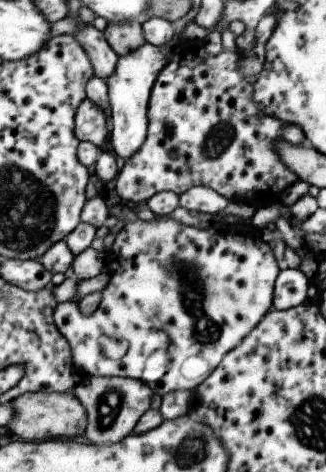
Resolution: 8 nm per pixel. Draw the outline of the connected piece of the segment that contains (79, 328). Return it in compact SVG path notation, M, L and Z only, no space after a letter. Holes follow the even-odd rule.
M154 217L152 220L144 222L136 218L134 221L126 222L124 226L115 234L111 248L107 254L104 267L108 271L109 280L100 291L101 298L98 307L89 316L82 315L76 302L61 302L53 309L53 322L60 335L69 343L71 351L71 361L76 365L78 371L82 371L83 377L86 376L120 376L141 381L150 388L154 395L163 396L171 391L192 391L196 386L210 375L211 371L220 363L222 356L236 347L242 339L258 325L262 316L270 309L272 303L273 283L278 275L279 269L272 256L272 250L268 243L260 238L260 233L249 225L237 225L232 228L222 228L213 224L206 228L195 228L182 225L179 221L171 217L159 219ZM100 339L108 343L116 343L122 347L122 341L126 343L126 351L120 359L110 359L108 355L102 353L100 349Z

